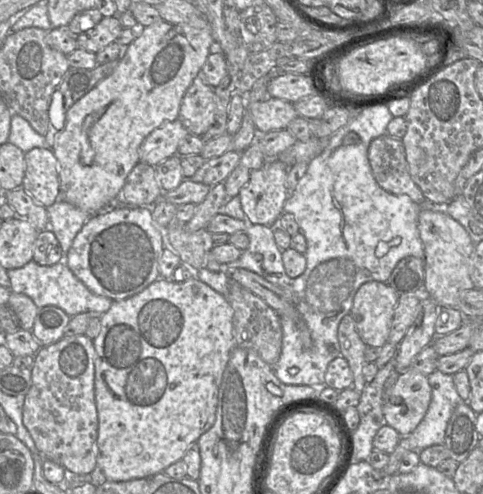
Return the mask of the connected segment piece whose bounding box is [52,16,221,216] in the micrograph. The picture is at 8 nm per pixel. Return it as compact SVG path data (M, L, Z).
M204 16L181 24L158 21L144 27L142 33L124 49L115 71L66 112L65 126L58 132L52 147L58 161L62 199L89 216L109 208L120 197L128 174L139 163L139 148L144 139L163 124L178 120L186 91L210 53L219 52L211 26Z

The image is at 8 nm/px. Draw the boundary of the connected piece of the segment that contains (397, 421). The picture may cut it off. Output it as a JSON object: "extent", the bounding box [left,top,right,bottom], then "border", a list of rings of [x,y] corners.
{"extent":[382,369,431,437],"border":[[[407,369],[384,393],[382,412],[385,422],[401,437],[408,436],[424,418],[430,401],[431,386],[427,376]]]}

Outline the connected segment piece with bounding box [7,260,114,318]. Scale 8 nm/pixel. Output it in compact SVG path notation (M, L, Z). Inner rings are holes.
M33 260L21 268L7 270L10 279L10 290L28 296L40 309L56 306L71 318L80 313L97 312L104 314L109 310L113 300L92 293L68 268L65 262L52 266L41 266Z

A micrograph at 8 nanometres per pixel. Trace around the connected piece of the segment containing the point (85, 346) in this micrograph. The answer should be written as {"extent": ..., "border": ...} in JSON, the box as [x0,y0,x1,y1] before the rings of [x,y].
{"extent":[23,335,98,475],"border":[[[86,335],[63,337],[56,343],[41,347],[34,356],[32,366],[32,382],[29,392],[25,396],[23,406],[23,423],[33,438],[41,455],[62,466],[69,475],[90,474],[97,467],[97,436],[98,413],[95,402],[94,378],[95,378],[95,348],[93,340]]]}

